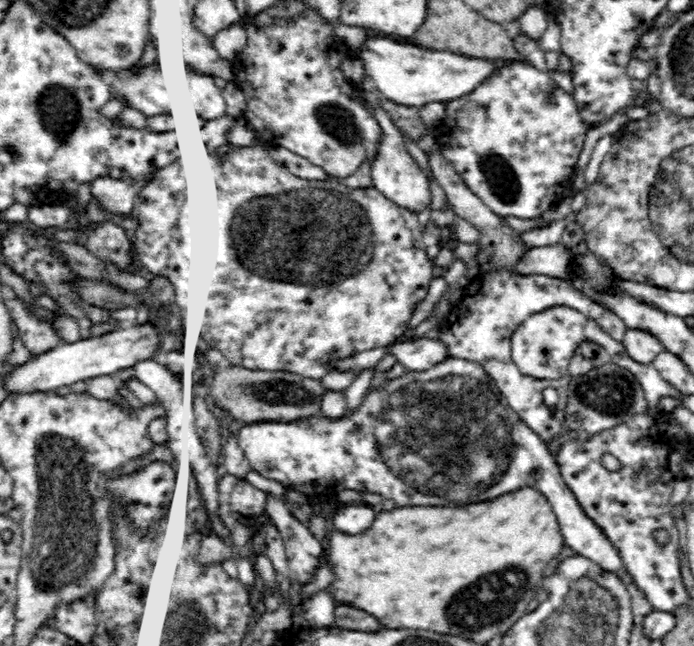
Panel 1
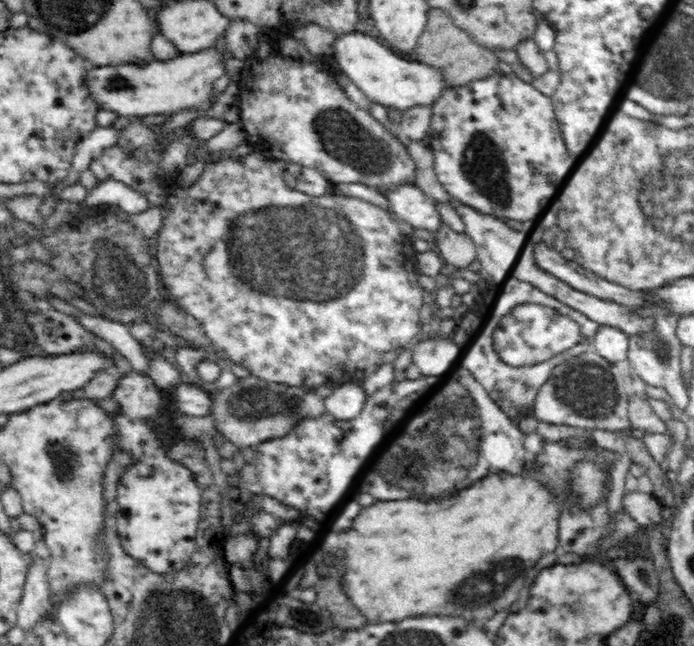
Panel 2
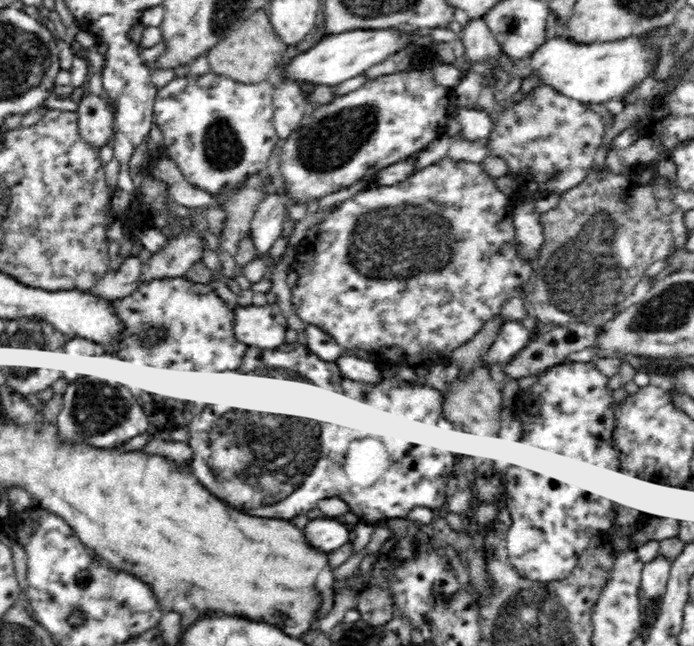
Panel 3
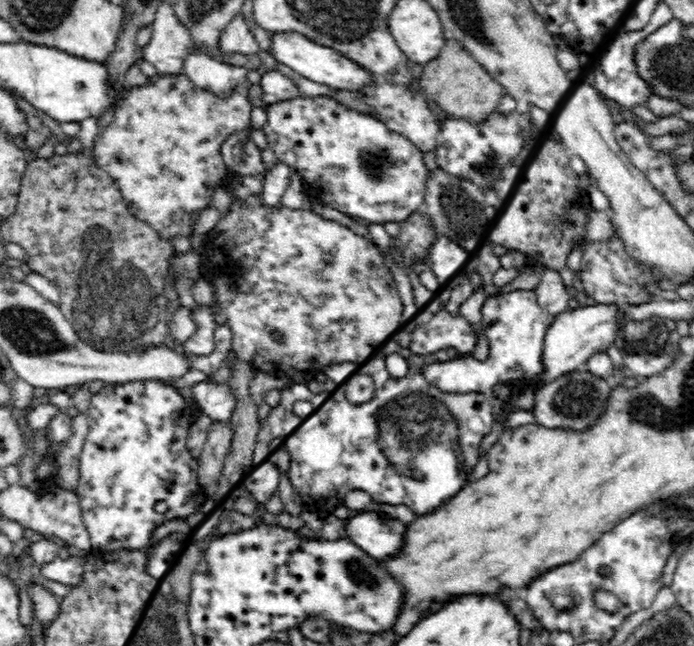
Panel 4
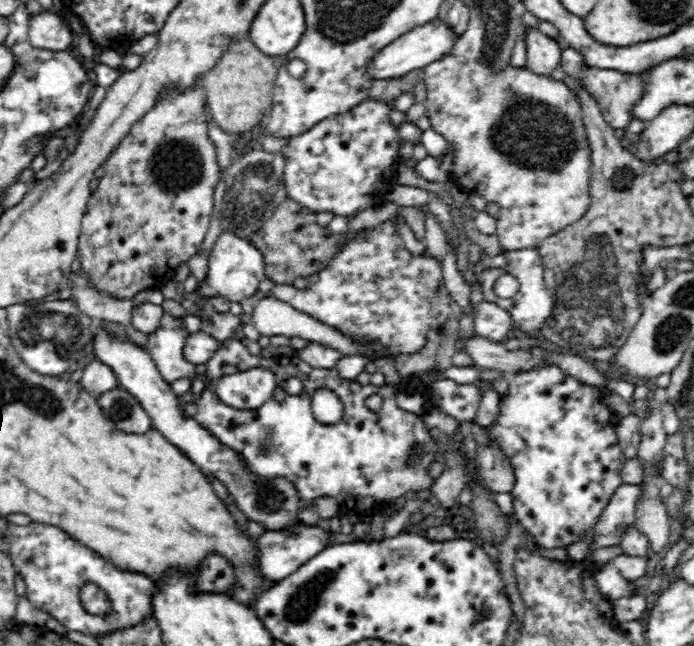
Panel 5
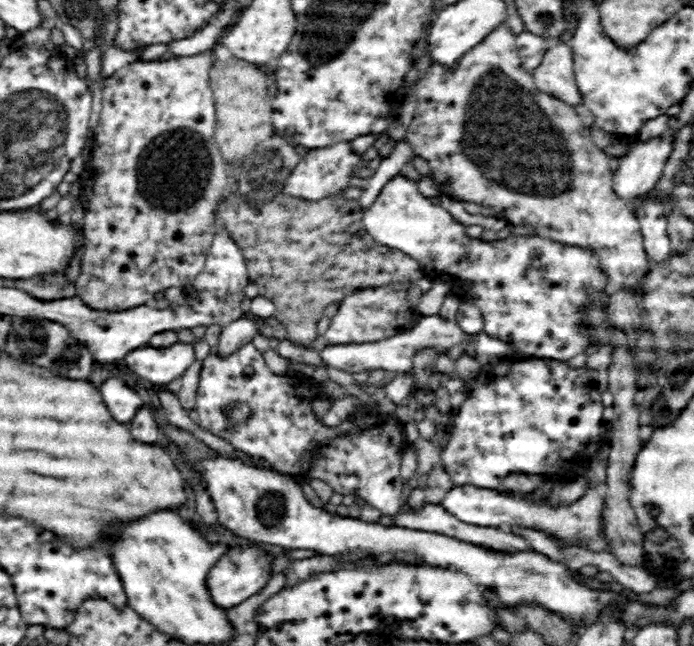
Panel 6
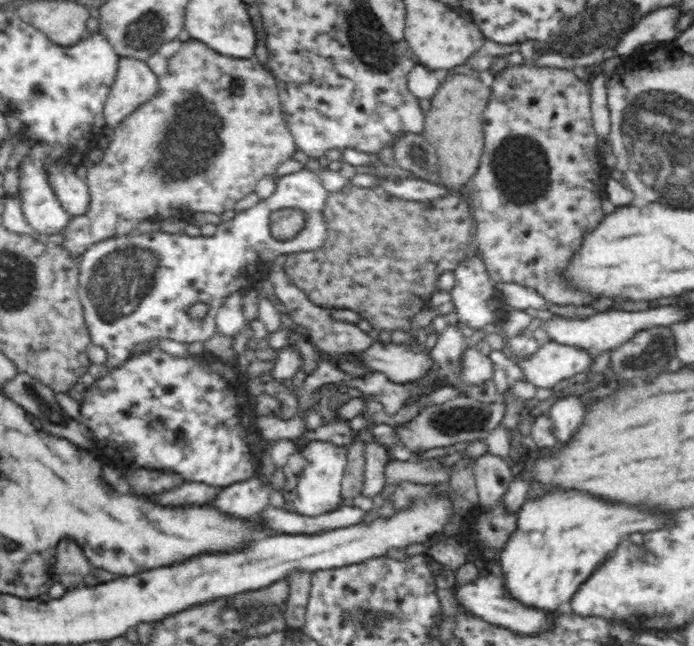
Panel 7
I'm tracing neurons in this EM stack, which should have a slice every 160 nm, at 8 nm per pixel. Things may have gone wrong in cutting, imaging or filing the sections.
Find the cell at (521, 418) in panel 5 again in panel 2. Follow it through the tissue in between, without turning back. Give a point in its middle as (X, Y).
(159, 503)

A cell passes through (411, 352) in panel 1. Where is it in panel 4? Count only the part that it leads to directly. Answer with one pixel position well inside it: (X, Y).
(444, 332)

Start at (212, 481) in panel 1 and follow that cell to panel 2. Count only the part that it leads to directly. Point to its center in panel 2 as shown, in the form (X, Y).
(111, 332)

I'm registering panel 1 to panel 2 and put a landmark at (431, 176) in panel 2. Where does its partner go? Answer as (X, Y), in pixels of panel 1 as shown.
(437, 172)

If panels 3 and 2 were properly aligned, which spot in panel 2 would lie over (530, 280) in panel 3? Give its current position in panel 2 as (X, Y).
(172, 297)

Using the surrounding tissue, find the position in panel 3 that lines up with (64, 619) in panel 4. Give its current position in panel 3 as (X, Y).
(631, 630)

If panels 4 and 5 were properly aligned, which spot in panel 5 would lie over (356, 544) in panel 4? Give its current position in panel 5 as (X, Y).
(329, 550)

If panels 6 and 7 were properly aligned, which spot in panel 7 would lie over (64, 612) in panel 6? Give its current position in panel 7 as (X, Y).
(629, 612)

